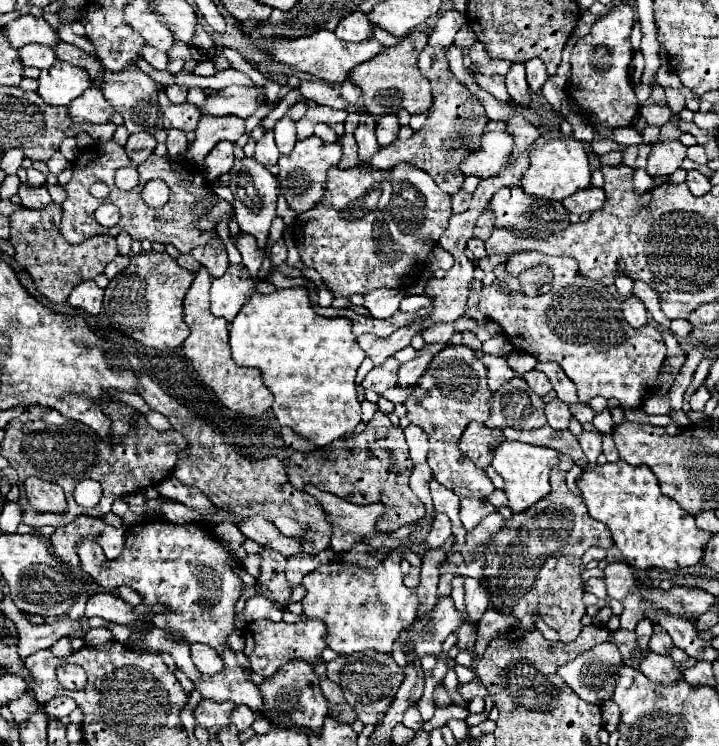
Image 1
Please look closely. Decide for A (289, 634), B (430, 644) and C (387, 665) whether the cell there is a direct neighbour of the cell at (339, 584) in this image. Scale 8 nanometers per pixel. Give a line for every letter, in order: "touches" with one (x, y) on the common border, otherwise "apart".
A: touches (324, 626)
B: touches (407, 627)
C: touches (366, 650)

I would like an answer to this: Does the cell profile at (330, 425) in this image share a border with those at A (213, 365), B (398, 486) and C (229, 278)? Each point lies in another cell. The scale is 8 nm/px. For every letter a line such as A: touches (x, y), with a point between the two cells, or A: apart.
A: touches (248, 367)
B: touches (330, 443)
C: touches (241, 307)

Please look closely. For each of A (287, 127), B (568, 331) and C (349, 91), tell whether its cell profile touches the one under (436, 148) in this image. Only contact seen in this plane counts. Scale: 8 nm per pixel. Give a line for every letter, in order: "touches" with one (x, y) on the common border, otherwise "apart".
A: apart
B: apart
C: apart

